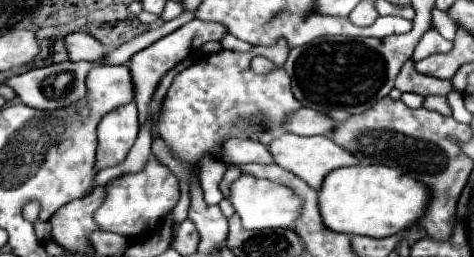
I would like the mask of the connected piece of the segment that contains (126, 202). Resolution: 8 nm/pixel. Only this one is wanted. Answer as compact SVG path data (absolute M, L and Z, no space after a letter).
M150 156L146 168L140 174L124 174L108 182L108 196L104 204L96 210L94 220L106 232L116 232L126 238L142 238L146 232L154 232L160 220L176 206L180 198L178 178Z

